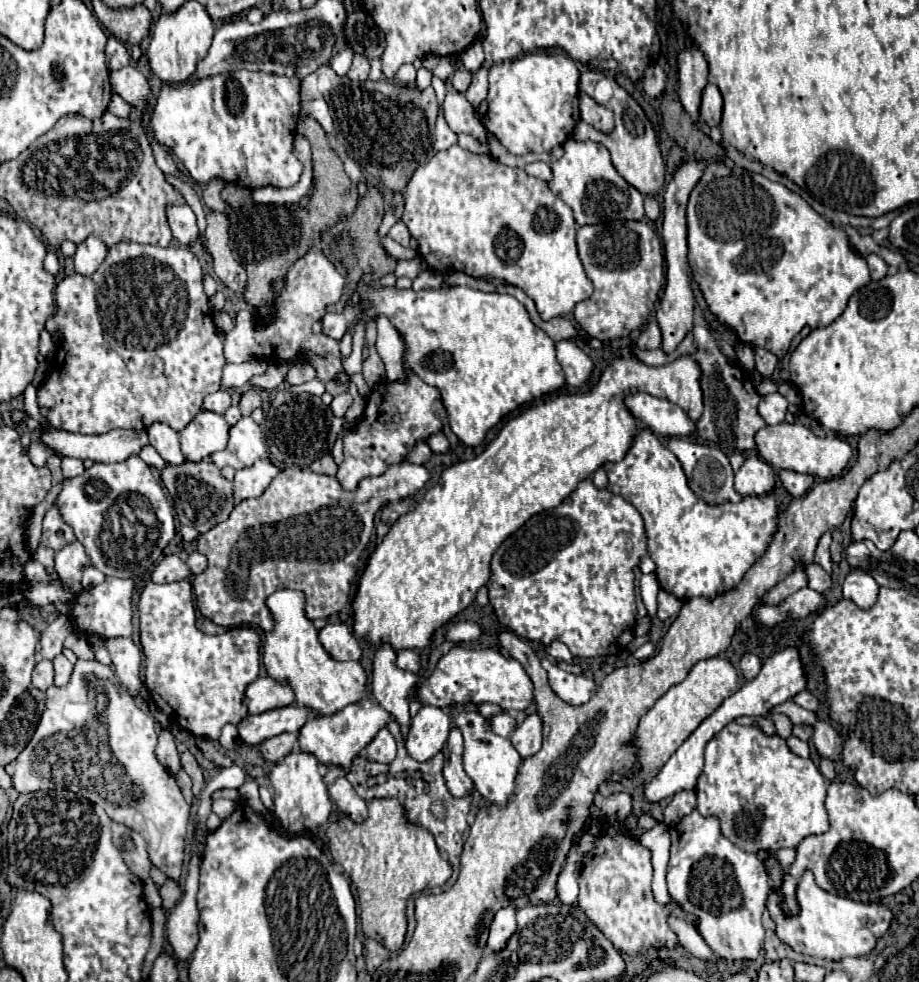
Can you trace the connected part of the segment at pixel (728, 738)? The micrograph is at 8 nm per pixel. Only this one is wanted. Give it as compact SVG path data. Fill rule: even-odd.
M731 722L729 726L725 726L725 730L717 732L713 736L713 740L709 740L707 748L705 748L705 768L697 780L697 786L695 786L695 792L697 792L697 812L701 816L715 816L719 818L719 824L721 824L721 834L725 838L729 838L735 846L739 846L741 850L745 852L759 852L759 850L765 850L765 852L775 852L779 848L795 848L805 836L811 836L811 834L823 834L829 830L829 820L827 820L827 812L825 812L825 792L827 792L827 782L823 778L823 774L819 772L819 768L811 762L811 760L805 760L797 754L793 754L787 746L787 742L781 738L781 736L767 736L761 728L757 726L739 726L735 722Z

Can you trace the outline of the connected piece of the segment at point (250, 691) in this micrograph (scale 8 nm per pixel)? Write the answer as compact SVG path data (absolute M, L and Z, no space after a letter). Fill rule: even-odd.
M257 678L253 680L243 696L243 704L247 706L249 714L263 714L273 708L291 706L295 702L295 694L289 686L279 684L273 678Z

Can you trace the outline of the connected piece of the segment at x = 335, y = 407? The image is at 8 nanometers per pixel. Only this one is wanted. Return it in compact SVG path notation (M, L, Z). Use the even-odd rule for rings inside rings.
M347 392L335 396L333 402L331 402L331 410L333 410L333 414L341 418L341 416L347 412L347 408L351 406L351 402L353 402L353 398L351 398L351 394L347 394Z

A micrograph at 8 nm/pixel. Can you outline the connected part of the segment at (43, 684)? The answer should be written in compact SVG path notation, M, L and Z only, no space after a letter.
M41 660L33 670L33 686L45 692L53 684L53 664L49 660Z

